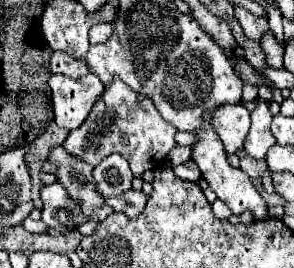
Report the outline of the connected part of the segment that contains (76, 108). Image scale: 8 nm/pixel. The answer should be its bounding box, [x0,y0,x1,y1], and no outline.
[49,75,103,131]

